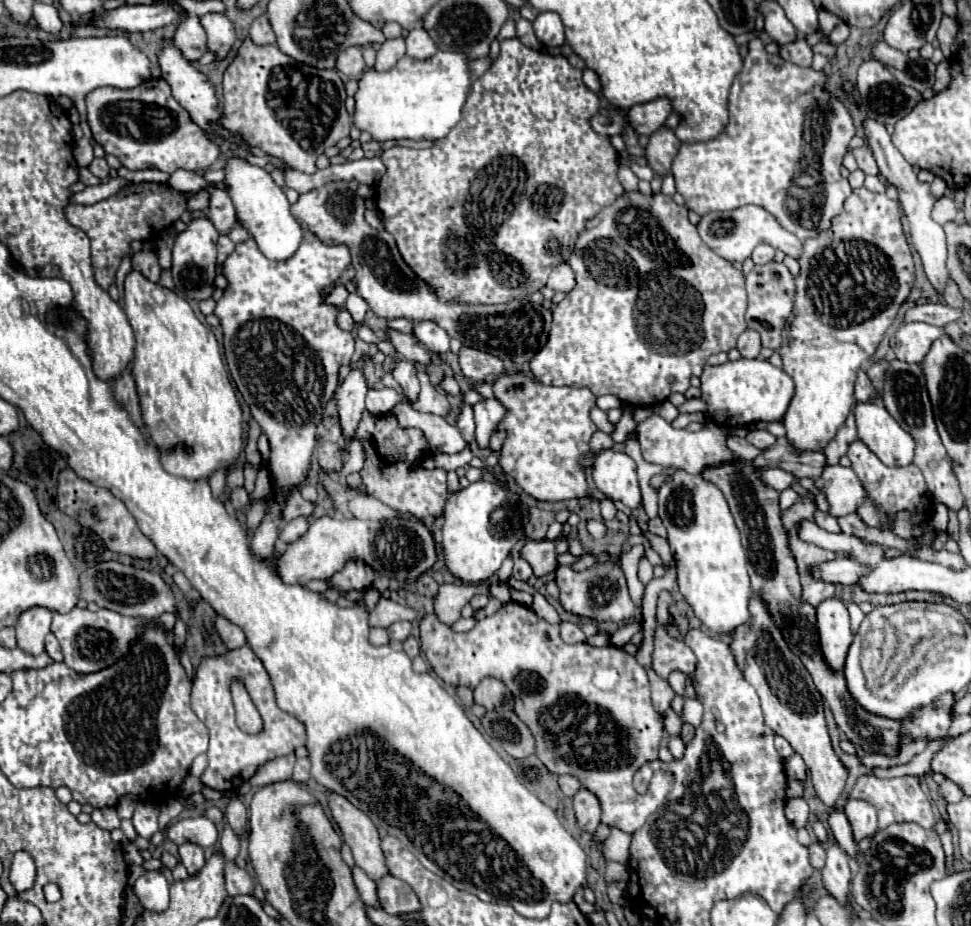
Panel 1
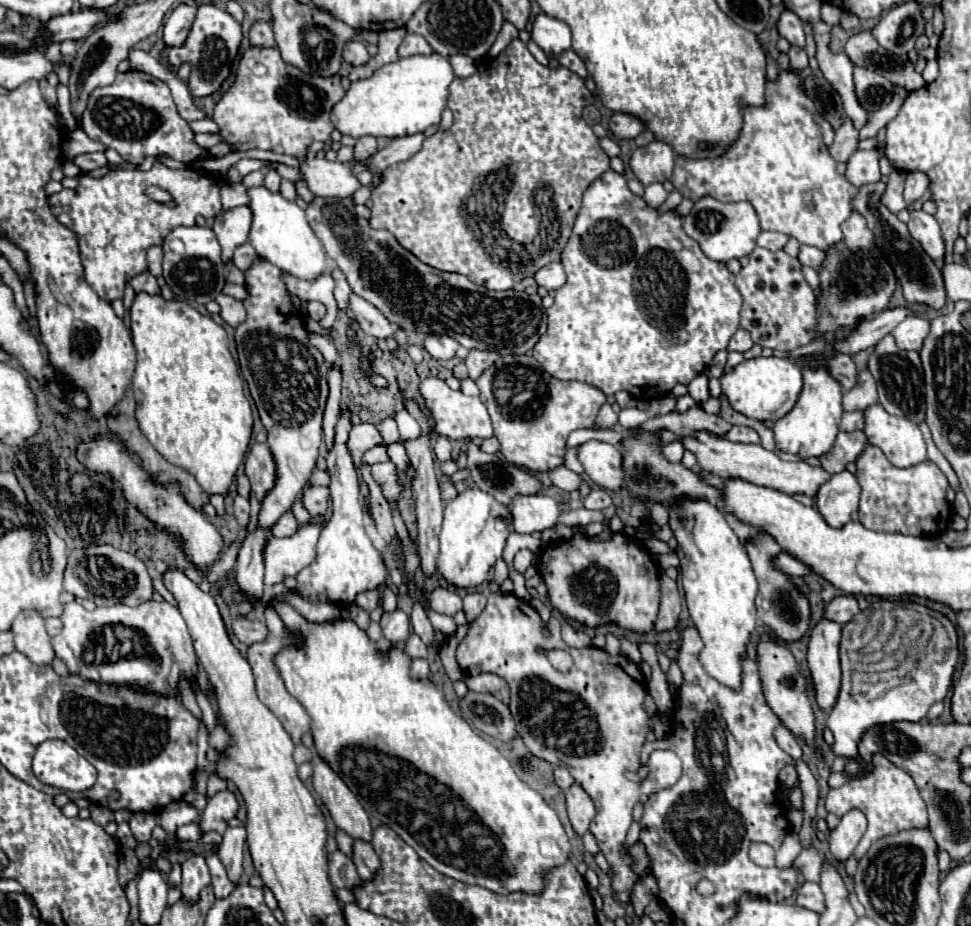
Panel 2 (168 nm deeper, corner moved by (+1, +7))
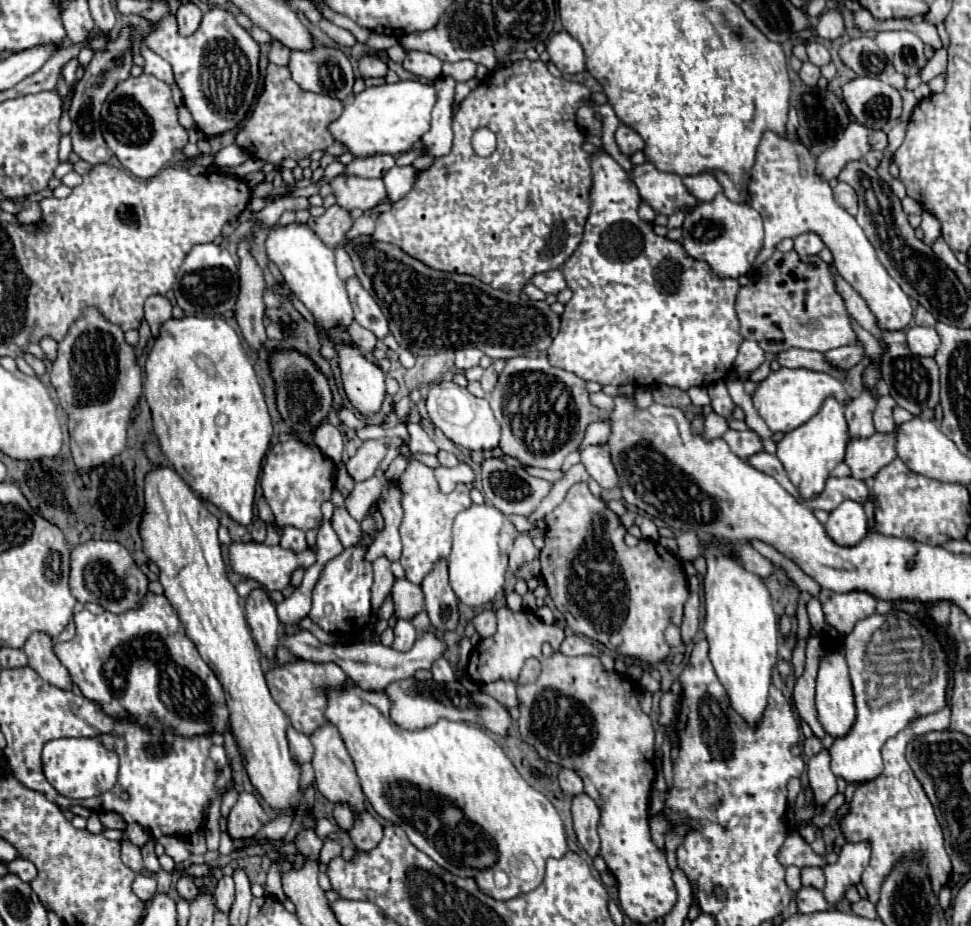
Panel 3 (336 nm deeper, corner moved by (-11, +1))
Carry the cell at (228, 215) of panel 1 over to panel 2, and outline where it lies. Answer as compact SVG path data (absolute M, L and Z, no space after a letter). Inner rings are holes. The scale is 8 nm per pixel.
M237 207L231 211L221 211L215 217L213 231L217 235L217 241L221 245L223 261L229 263L233 259L233 251L247 243L249 227L251 227L251 209L249 207Z

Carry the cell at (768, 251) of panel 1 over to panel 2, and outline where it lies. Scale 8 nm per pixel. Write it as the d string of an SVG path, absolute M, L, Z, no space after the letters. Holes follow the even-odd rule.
M763 231L757 237L757 245L765 247L765 249L771 249L771 251L783 249L787 241L789 241L789 235L785 235L785 233L767 233L767 231Z

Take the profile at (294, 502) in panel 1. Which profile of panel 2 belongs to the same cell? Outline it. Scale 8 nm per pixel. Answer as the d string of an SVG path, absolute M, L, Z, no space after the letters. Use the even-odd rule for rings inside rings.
M311 487L303 495L303 503L313 519L323 517L329 507L329 487Z

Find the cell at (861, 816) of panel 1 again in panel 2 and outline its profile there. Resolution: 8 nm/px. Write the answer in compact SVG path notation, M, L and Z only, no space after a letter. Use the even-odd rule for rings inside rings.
M853 809L841 817L841 823L829 833L829 851L837 863L845 863L853 855L865 829L867 819L861 811Z

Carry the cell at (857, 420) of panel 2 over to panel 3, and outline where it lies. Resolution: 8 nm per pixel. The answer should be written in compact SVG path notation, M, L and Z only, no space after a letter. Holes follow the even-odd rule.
M881 397L879 403L877 403L877 409L875 409L875 415L873 415L873 423L875 423L875 431L879 433L887 433L887 431L893 431L895 429L895 423L893 423L893 411L895 407L895 401L893 397Z

